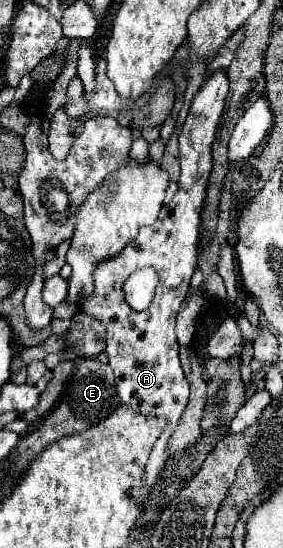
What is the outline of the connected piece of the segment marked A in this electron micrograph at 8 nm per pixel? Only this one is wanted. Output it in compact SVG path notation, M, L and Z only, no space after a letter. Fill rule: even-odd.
M226 70L212 72L202 88L196 92L188 118L180 132L180 166L182 174L178 180L178 192L170 204L164 204L158 220L152 226L142 226L138 238L132 240L118 256L102 260L94 268L94 292L82 302L82 310L96 318L106 328L106 354L110 368L118 380L120 402L134 408L134 412L144 416L166 418L168 426L162 432L160 440L154 444L150 458L144 468L144 482L138 488L130 490L130 498L136 504L144 504L156 486L168 456L168 440L186 408L188 402L188 382L184 378L180 358L178 358L178 340L176 340L176 314L184 302L190 286L192 272L198 260L198 236L200 236L200 214L206 200L208 176L212 170L212 142L218 132L220 116L230 88L230 78ZM142 266L154 266L159 275L159 285L154 300L146 312L132 312L122 294L122 284L132 270Z

